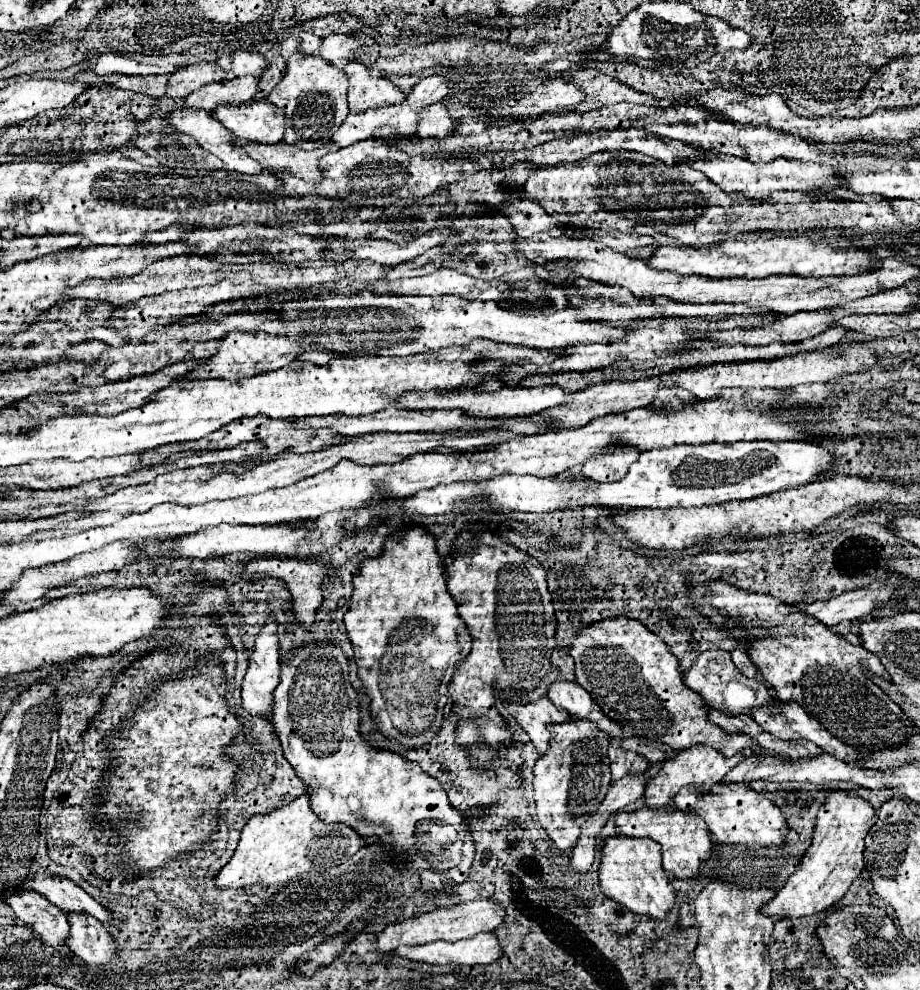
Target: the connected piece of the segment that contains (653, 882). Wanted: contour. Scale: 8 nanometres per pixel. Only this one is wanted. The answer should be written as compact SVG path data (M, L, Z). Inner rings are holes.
M622 835L608 837L604 843L598 873L604 895L622 903L636 915L644 915L652 921L662 921L676 903L676 891L662 869L662 847L652 839L628 839Z

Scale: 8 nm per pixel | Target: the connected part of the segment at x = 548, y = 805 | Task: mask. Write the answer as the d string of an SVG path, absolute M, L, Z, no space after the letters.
M576 717L564 725L550 725L550 735L548 753L534 765L534 801L542 829L560 851L568 851L580 837L580 823L596 813L610 787L608 735Z

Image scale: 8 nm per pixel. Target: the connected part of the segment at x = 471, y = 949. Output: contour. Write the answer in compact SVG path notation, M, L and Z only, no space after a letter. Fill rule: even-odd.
M494 931L480 933L466 941L432 941L428 945L400 945L392 951L398 957L408 957L430 965L488 965L502 957L502 947Z

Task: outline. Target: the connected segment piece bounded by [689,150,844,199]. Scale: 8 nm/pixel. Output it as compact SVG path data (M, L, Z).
M705 151L702 159L691 154L689 160L693 163L695 170L701 171L712 179L720 189L724 191L738 191L750 199L766 199L774 191L816 191L818 185L829 185L832 187L843 187L842 179L835 173L830 173L830 167L818 166L815 164L794 165L792 162L779 157L768 165L756 167L745 157L734 155L722 155L714 151Z

